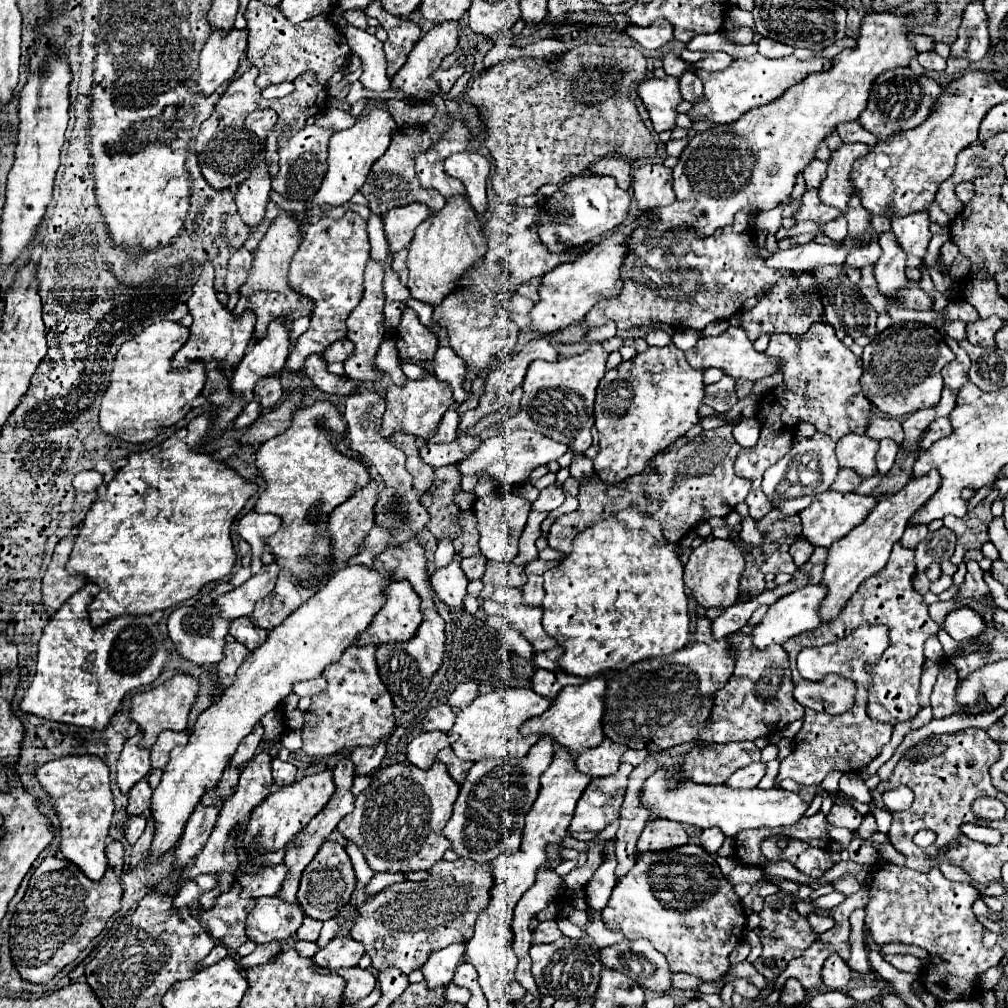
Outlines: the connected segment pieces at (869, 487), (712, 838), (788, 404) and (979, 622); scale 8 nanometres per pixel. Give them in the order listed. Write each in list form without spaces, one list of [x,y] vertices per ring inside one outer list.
[[[879,472],[873,474],[871,478],[865,478],[855,492],[857,492],[857,494],[871,494],[871,492],[875,490],[875,486],[879,486],[879,478],[883,478]]]
[[[713,826],[713,828],[703,830],[701,836],[699,836],[699,840],[701,840],[701,846],[703,846],[709,854],[715,854],[715,852],[721,848],[721,844],[723,844],[725,834],[723,834],[719,828]]]
[[[825,320],[811,324],[803,336],[773,334],[767,354],[783,360],[781,372],[785,378],[781,386],[767,392],[759,402],[759,442],[753,448],[743,448],[735,460],[735,474],[751,480],[751,488],[755,490],[761,490],[761,478],[767,466],[773,466],[791,450],[795,426],[801,420],[811,422],[819,432],[829,434],[837,442],[849,432],[863,434],[871,416],[871,402],[861,390],[863,362],[835,336],[835,328]]]
[[[961,606],[945,616],[943,630],[947,630],[957,642],[975,642],[983,632],[987,624],[979,612],[975,612],[969,606]]]

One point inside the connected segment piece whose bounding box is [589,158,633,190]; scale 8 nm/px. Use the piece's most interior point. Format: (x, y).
(619, 168)

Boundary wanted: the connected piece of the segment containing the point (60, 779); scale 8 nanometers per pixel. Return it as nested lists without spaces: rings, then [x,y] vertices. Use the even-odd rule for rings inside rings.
[[[63,756],[37,768],[41,788],[51,796],[61,822],[61,854],[77,864],[87,878],[101,880],[107,868],[107,832],[113,818],[113,794],[109,786],[109,768],[99,756]]]

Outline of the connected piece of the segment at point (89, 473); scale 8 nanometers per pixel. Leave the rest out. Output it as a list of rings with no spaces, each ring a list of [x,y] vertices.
[[[83,470],[77,472],[73,478],[73,488],[77,492],[95,492],[103,484],[103,476],[95,470]]]

